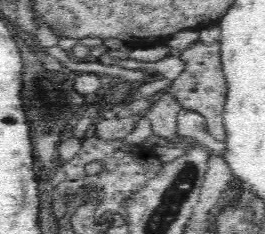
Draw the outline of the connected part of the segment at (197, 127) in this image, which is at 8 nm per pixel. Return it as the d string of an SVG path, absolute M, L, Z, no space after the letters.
M181 108L177 113L177 135L173 142L178 142L183 137L191 137L198 145L205 146L214 155L223 156L225 153L225 142L216 140L207 130L205 118L197 113L185 108Z

